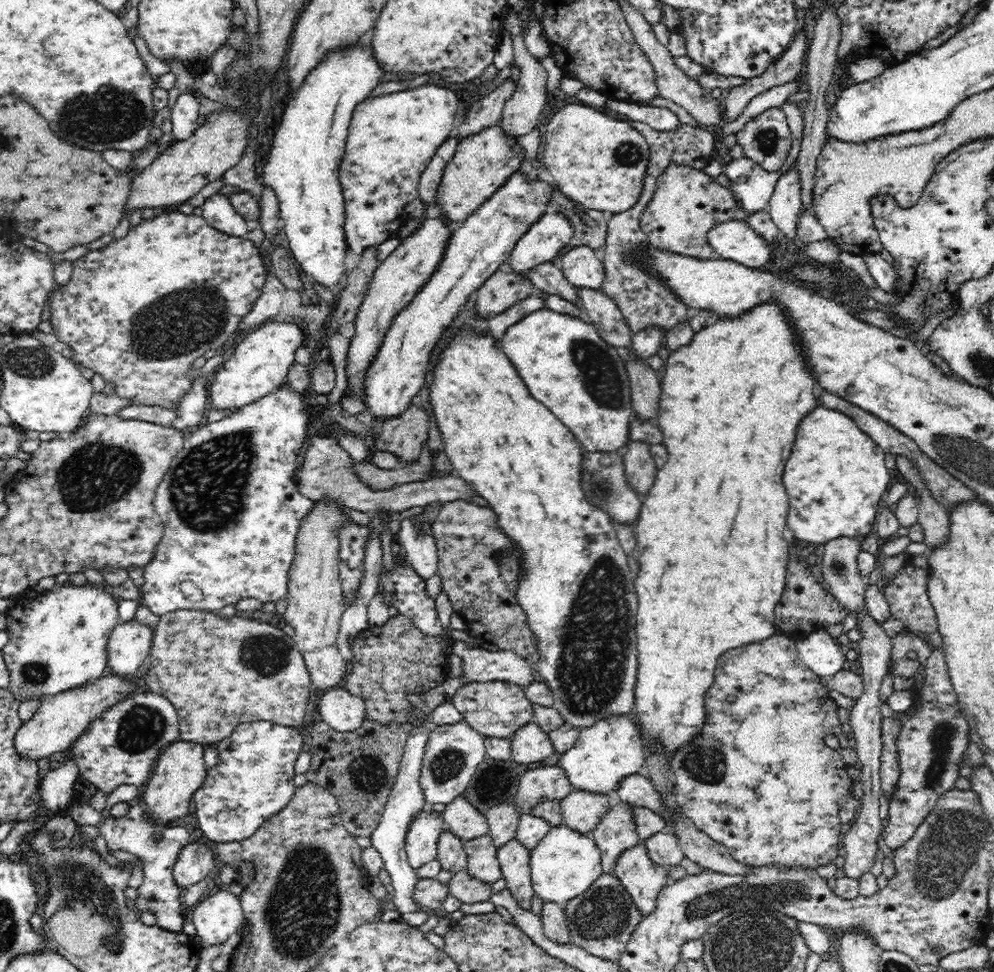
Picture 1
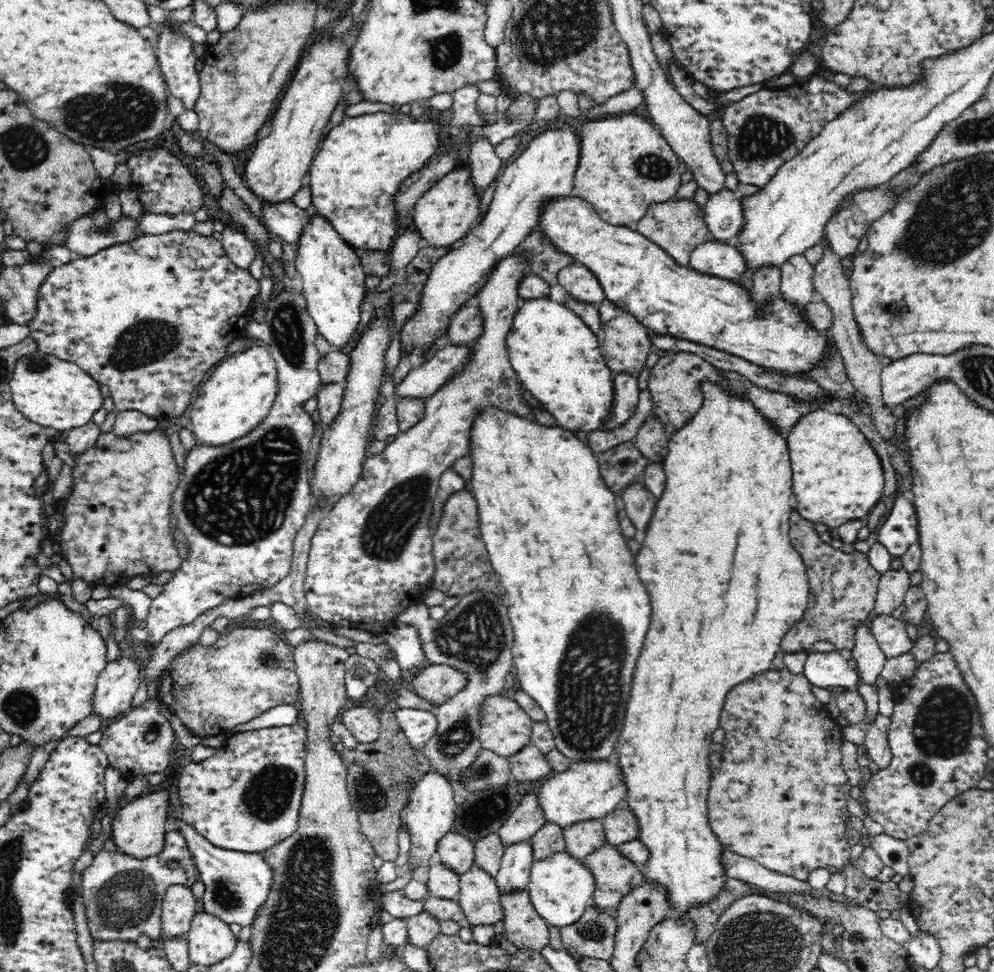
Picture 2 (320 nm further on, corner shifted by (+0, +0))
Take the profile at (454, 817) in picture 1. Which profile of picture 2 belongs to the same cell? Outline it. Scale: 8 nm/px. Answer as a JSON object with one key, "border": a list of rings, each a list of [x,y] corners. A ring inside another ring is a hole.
{"border":[[[450,831],[439,840],[437,851],[441,862],[460,875],[468,872],[474,865],[474,845],[475,843],[465,836]]]}

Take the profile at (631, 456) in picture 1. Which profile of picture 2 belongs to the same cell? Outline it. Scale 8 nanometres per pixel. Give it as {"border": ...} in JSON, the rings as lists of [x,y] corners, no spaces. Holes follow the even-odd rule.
{"border":[[[638,479],[628,484],[628,488],[624,488],[619,495],[625,504],[624,510],[635,529],[644,532],[656,508],[655,496],[645,487],[642,480]]]}

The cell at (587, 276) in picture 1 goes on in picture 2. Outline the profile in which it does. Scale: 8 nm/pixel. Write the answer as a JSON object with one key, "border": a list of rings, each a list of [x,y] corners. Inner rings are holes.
{"border":[[[573,263],[562,268],[557,274],[557,282],[575,300],[596,305],[605,299],[599,278],[596,278],[592,270],[584,267],[584,265]]]}

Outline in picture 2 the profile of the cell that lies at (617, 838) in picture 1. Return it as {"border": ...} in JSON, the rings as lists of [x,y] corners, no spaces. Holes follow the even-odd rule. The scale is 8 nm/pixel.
{"border":[[[608,842],[596,852],[590,852],[585,863],[596,878],[593,904],[602,912],[615,915],[624,896],[646,882],[641,866],[628,860],[617,845]]]}

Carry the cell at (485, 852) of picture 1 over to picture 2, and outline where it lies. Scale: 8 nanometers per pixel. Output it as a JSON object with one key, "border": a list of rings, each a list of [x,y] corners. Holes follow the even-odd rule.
{"border":[[[474,864],[468,872],[460,874],[460,905],[468,926],[493,926],[504,918],[499,886],[491,873]]]}

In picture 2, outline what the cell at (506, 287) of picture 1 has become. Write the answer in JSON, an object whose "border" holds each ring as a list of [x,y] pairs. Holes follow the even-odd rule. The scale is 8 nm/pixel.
{"border":[[[464,307],[452,317],[448,327],[451,344],[471,344],[476,342],[483,331],[483,318],[478,307]]]}

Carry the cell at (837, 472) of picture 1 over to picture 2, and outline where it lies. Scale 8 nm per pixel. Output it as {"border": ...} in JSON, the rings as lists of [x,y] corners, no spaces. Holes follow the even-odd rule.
{"border":[[[817,408],[802,417],[802,420],[788,434],[788,450],[792,456],[792,492],[798,500],[797,511],[802,518],[814,524],[826,524],[832,528],[841,527],[848,521],[864,520],[870,510],[878,504],[884,490],[884,474],[878,460],[878,454],[872,450],[858,426],[842,413],[831,414]]]}

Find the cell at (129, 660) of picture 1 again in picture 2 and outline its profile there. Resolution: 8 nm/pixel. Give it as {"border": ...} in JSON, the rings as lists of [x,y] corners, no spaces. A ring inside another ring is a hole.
{"border":[[[130,658],[110,662],[100,672],[93,696],[93,712],[100,716],[104,725],[131,710],[141,678],[142,668]]]}

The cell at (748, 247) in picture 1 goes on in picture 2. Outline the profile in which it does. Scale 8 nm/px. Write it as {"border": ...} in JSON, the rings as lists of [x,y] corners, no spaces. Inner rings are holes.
{"border":[[[710,240],[694,248],[688,267],[696,272],[734,280],[748,270],[748,262],[738,246],[728,245],[725,241]]]}

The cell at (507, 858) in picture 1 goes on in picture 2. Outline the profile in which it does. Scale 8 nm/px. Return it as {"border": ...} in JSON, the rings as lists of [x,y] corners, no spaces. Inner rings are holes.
{"border":[[[518,890],[500,895],[505,937],[518,948],[541,951],[548,945],[549,924],[534,908],[529,891]]]}

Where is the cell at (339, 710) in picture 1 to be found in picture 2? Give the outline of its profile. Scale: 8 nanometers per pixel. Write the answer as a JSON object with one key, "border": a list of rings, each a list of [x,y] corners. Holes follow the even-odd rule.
{"border":[[[358,703],[346,711],[342,710],[339,718],[358,743],[371,744],[380,737],[379,716],[374,714],[367,706],[361,706]]]}

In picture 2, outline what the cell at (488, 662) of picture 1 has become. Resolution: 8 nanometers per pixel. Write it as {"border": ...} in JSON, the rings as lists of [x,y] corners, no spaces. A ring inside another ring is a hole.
{"border":[[[431,664],[418,672],[409,689],[437,708],[458,694],[467,682],[464,672],[444,664]]]}

